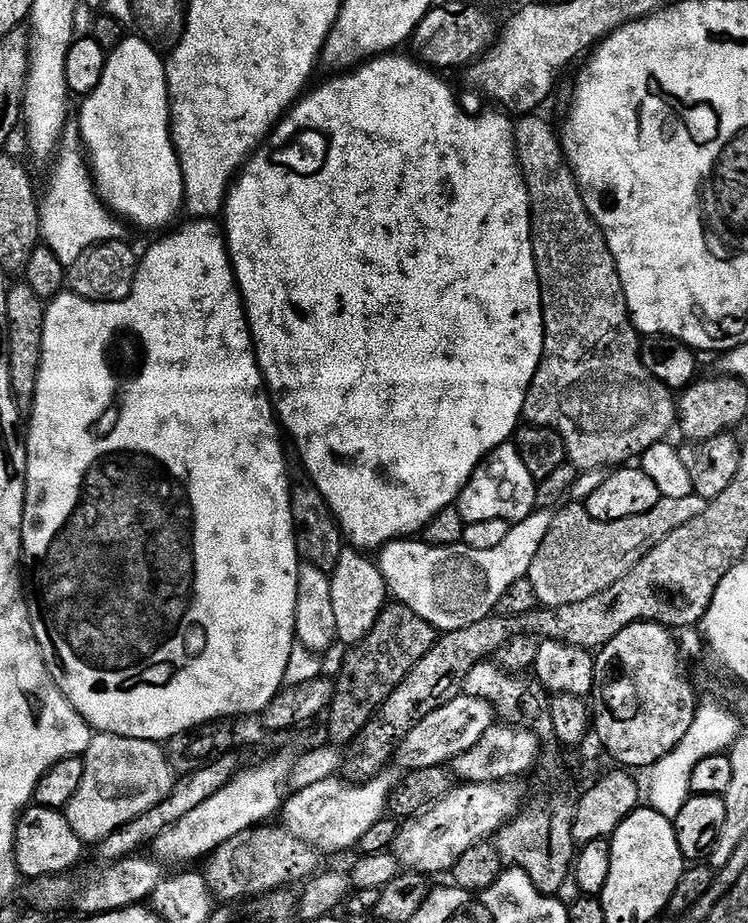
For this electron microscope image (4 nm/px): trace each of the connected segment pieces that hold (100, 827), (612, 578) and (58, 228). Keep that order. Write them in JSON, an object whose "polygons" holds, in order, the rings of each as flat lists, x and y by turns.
{"polygons":[[[96,732,92,737,90,746,83,754,84,769,82,770,82,782,74,790,74,796,70,798,66,815,74,834,82,837,85,845,95,846,105,840,114,830,118,830,126,822,138,818,149,812,154,806,158,806,166,800,176,786,178,773,172,765,173,757,166,751,163,743,146,740,143,743,129,742,125,737,113,732]],[[687,495,676,496,673,500,661,499,646,514,609,522,605,528,600,528,600,520,596,520,594,526,561,522,558,528,550,528,542,546,538,546,538,554,534,554,534,562,526,577,527,583,532,583,539,603,546,608,561,608,606,590,640,561,645,550,662,542,662,538,678,526,702,514,705,497]],[[66,144,59,149,55,157,56,165,52,168,52,177,48,180,48,189,45,192,43,189,42,192,40,238,67,266,73,264,78,254,82,254,82,250,86,250,91,244,115,237,118,220,96,193,85,153,77,145,76,149,74,145]]]}

